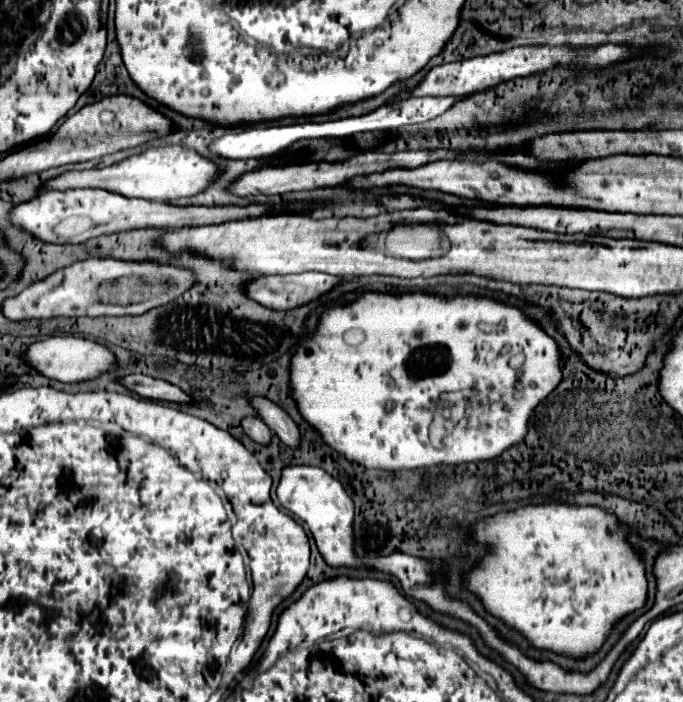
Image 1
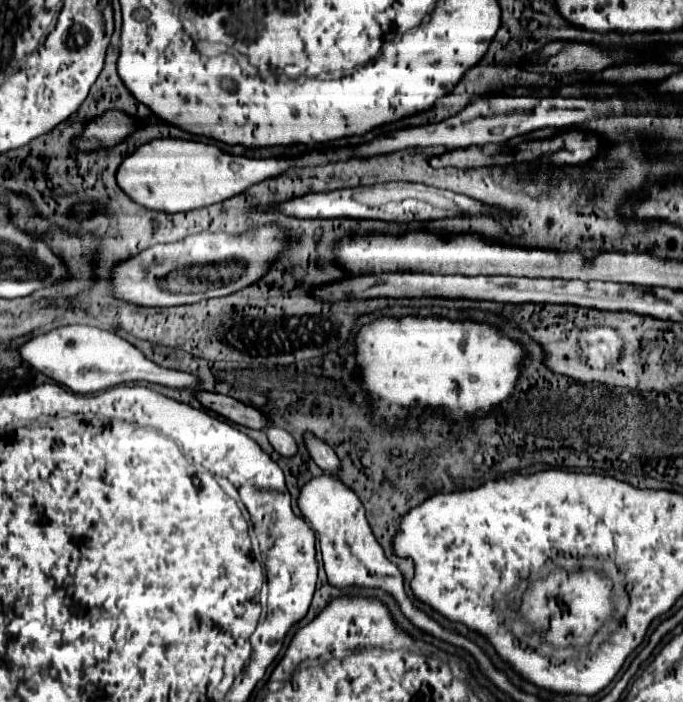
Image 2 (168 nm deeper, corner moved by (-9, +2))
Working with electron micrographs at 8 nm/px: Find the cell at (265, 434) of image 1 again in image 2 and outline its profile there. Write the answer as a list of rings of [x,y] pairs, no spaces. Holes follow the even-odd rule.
[[[270,426],[266,430],[266,434],[268,434],[268,440],[270,440],[270,444],[274,446],[274,450],[278,454],[282,454],[282,456],[296,454],[296,442],[294,442],[294,438],[286,430],[282,430],[278,426]]]

